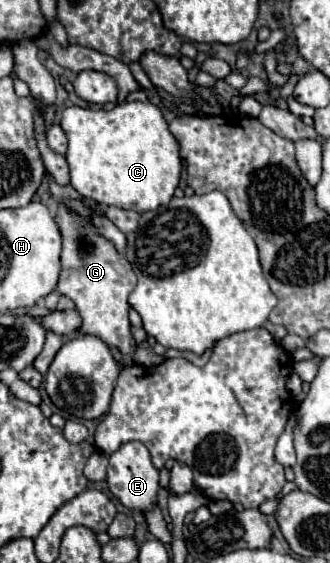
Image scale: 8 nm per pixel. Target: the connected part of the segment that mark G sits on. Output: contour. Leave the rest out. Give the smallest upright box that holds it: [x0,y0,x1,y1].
[56,202,136,364]

